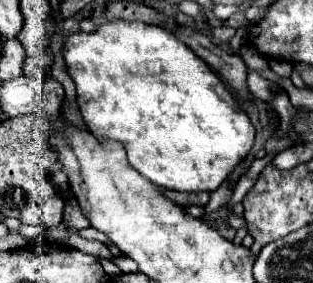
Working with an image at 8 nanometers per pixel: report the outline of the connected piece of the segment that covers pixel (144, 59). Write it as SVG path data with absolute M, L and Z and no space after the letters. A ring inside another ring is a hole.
M113 21L113 23L105 23L99 27L99 31L95 33L75 33L71 37L67 37L65 41L65 63L69 67L69 73L73 75L75 83L77 83L77 103L81 109L81 115L85 119L85 123L89 125L89 129L97 135L97 137L107 137L107 139L115 139L119 141L129 157L129 163L143 175L147 177L151 183L163 187L163 189L173 189L173 191L187 191L187 193L197 193L197 191L215 191L221 187L221 183L227 181L227 177L231 175L231 171L249 155L253 143L255 143L255 127L249 121L247 113L241 109L241 105L235 101L233 93L225 87L225 83L207 67L207 63L203 59L199 59L187 45L183 45L181 41L177 41L169 31L163 31L155 25L147 25L141 21Z

